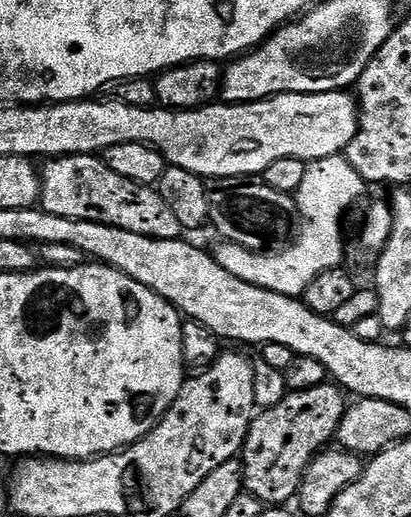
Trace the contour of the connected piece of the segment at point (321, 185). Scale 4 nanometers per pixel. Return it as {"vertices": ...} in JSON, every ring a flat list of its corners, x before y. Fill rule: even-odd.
{"vertices":[[342,155,313,160,307,166,304,182,296,192,298,214,302,222,296,242,285,249,269,252,244,249,242,245,222,241,218,248,213,248,214,259,228,269,232,277,240,277,240,281,248,281,248,285,281,295,305,296,308,285,312,285,320,273,343,266,342,254,346,251,346,243,342,240,342,218,346,210,361,197,362,190,364,184,360,173,356,173,356,169,352,169]]}

